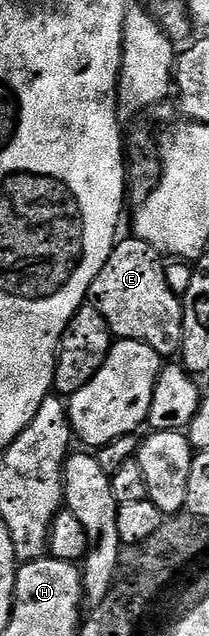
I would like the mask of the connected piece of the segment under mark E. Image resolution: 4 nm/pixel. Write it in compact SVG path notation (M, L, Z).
M122 238L115 243L104 270L100 270L100 274L96 274L92 282L88 297L89 303L96 310L100 310L104 322L108 322L111 337L118 340L144 342L144 346L152 346L152 350L156 350L158 356L173 357L170 355L173 352L175 355L182 344L182 301L179 293L170 289L166 281L163 253L156 251L148 242L137 238L129 239Z

